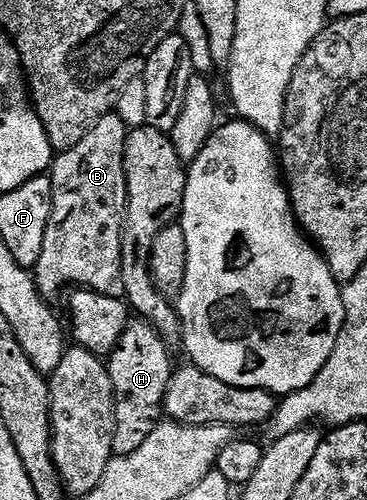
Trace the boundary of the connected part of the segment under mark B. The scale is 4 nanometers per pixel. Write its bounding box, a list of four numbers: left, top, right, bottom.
[35,113,130,300]

